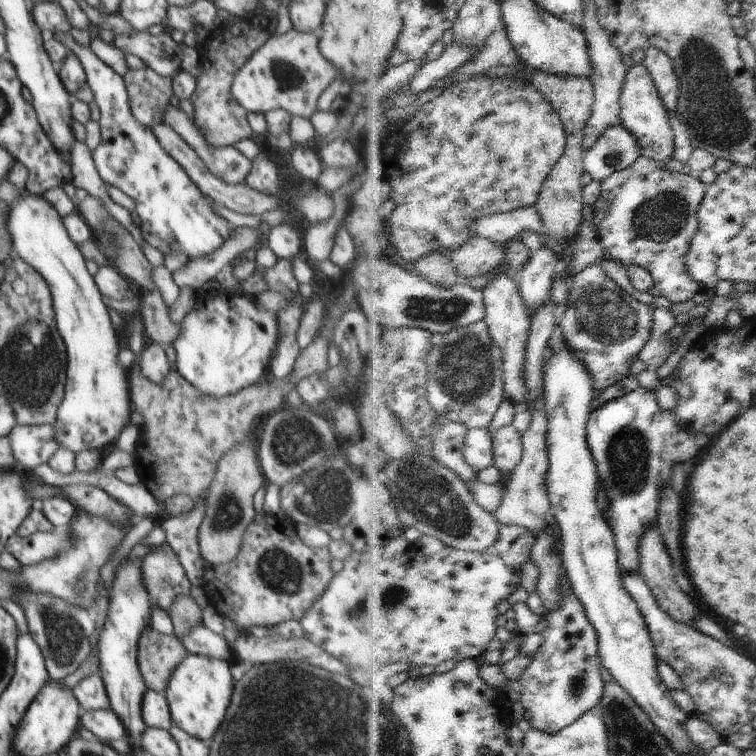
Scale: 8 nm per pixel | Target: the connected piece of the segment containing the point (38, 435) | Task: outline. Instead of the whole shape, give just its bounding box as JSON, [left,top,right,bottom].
[8,425,61,471]

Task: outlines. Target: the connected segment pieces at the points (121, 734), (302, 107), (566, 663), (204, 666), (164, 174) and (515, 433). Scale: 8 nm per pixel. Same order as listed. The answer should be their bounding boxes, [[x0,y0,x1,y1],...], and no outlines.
[[81,708,127,744],[231,28,338,118],[520,574,608,735],[164,654,235,742],[66,37,232,259],[495,424,525,476]]

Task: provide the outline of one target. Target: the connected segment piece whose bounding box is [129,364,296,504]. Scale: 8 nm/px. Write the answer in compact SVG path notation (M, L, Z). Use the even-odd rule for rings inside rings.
M138 364L129 370L129 393L132 408L142 414L144 424L140 427L142 434L136 444L136 470L142 480L146 480L150 492L165 503L175 494L192 497L195 504L201 501L201 494L206 491L217 471L219 460L233 447L249 440L260 416L281 411L284 400L295 386L285 379L273 378L267 374L257 381L227 397L212 397L193 387L178 371L170 371L160 383L148 380L139 369Z

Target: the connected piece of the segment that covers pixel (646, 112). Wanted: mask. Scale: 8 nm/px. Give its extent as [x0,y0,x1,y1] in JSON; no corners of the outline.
[621,62,678,161]

